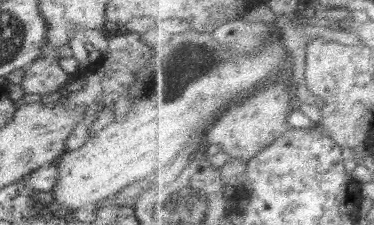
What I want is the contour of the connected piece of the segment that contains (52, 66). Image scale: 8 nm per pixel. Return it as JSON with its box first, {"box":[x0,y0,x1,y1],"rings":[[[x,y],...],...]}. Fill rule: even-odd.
{"box":[20,57,69,95],"rings":[[[40,57],[25,72],[20,87],[23,93],[45,95],[61,90],[69,74],[59,65],[59,57]]]}

